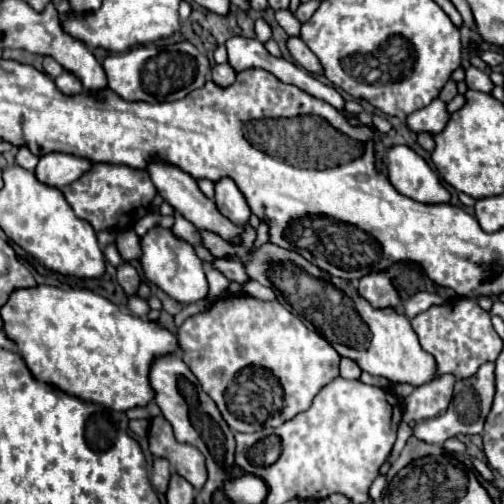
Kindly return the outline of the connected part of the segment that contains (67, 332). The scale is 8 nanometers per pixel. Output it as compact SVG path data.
M39 285L33 289L17 289L1 309L5 333L17 343L17 351L23 355L33 377L47 381L69 395L83 401L101 403L115 411L127 411L133 407L145 407L155 399L155 391L149 383L149 371L155 359L171 355L179 349L177 335L165 329L159 321L137 317L105 297L89 289L61 289Z

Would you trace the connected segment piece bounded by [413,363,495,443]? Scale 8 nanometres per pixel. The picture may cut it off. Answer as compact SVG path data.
M485 363L479 367L475 377L455 383L455 393L453 393L451 405L447 407L445 415L417 423L413 427L413 435L421 441L427 441L427 443L443 443L449 437L455 437L459 433L461 435L479 435L483 431L485 419L491 411L493 397L495 397L495 363Z

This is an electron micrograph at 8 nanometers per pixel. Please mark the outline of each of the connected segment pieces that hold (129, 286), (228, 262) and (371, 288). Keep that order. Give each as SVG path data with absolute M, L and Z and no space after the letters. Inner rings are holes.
M121 263L117 267L117 281L119 281L119 285L123 287L123 291L127 295L135 295L137 293L137 287L141 283L137 269L133 265L129 265L129 263Z
M215 259L211 265L217 271L221 271L229 281L235 281L235 283L249 281L247 273L243 273L243 265L239 265L235 259Z
M373 273L361 277L359 295L367 299L373 307L397 307L401 303L399 293L391 285L391 279L385 273Z

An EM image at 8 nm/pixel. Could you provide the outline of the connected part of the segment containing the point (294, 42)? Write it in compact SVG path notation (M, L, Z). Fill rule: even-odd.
M289 37L287 39L287 49L291 53L291 57L295 59L295 63L299 63L303 69L307 69L309 73L323 73L319 59L315 57L315 53L303 43L301 37Z

